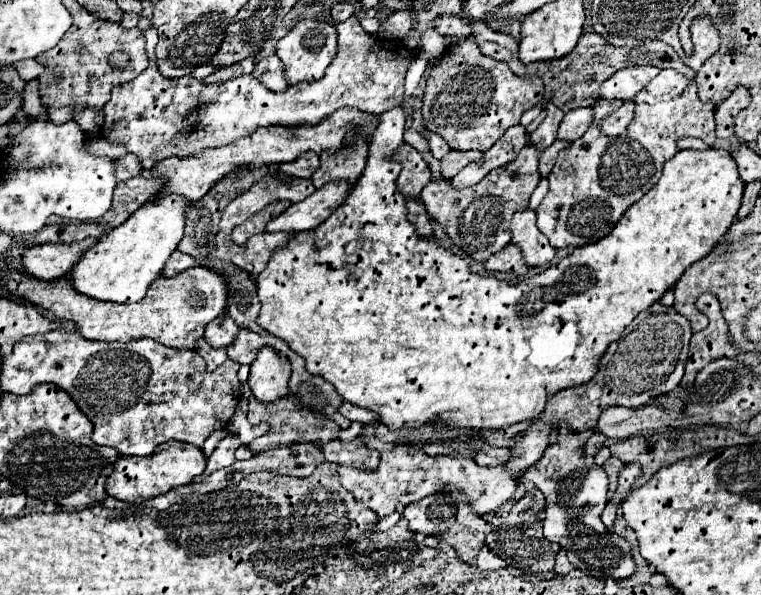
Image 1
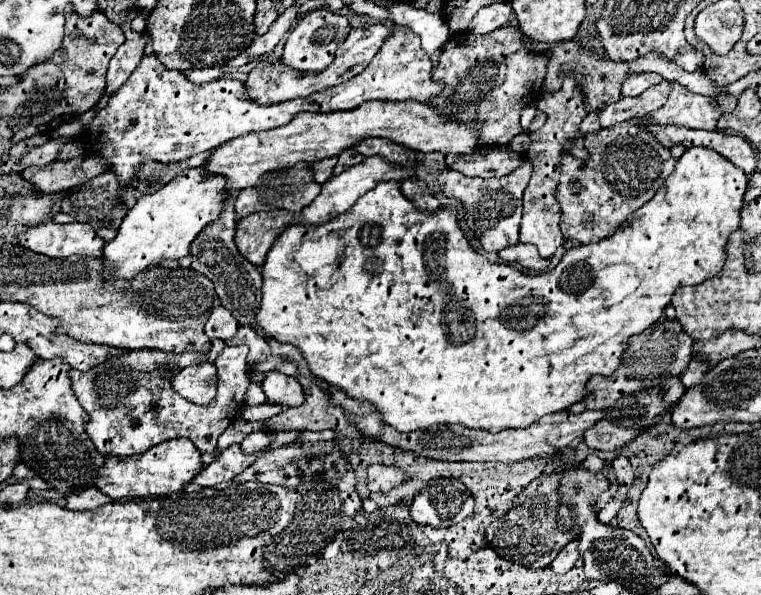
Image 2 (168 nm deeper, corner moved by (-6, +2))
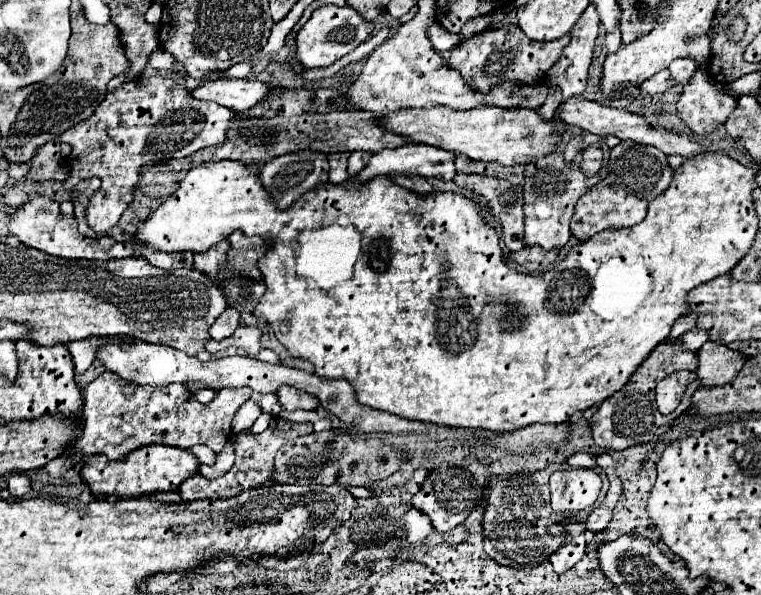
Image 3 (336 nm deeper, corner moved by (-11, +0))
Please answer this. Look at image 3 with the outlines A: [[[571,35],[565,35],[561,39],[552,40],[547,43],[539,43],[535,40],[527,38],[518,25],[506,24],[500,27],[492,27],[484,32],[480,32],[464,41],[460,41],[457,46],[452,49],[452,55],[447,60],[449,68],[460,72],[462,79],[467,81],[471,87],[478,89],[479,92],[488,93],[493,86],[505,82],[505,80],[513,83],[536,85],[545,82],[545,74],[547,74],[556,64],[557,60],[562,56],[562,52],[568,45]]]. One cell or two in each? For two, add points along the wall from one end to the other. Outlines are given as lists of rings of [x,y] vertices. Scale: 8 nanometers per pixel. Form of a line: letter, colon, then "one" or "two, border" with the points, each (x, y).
A: one

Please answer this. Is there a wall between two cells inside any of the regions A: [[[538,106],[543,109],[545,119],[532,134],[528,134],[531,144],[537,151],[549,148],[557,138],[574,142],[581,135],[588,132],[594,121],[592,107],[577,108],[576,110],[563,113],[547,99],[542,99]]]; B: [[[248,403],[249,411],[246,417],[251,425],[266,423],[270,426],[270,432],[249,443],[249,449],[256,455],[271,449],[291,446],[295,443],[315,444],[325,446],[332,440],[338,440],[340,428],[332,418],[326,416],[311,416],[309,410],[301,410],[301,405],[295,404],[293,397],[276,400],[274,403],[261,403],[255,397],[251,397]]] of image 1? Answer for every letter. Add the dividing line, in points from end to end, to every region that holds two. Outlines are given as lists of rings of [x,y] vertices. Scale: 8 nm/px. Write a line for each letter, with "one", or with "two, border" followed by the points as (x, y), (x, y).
A: two, border (565, 113), (557, 128), (558, 137)
B: one

